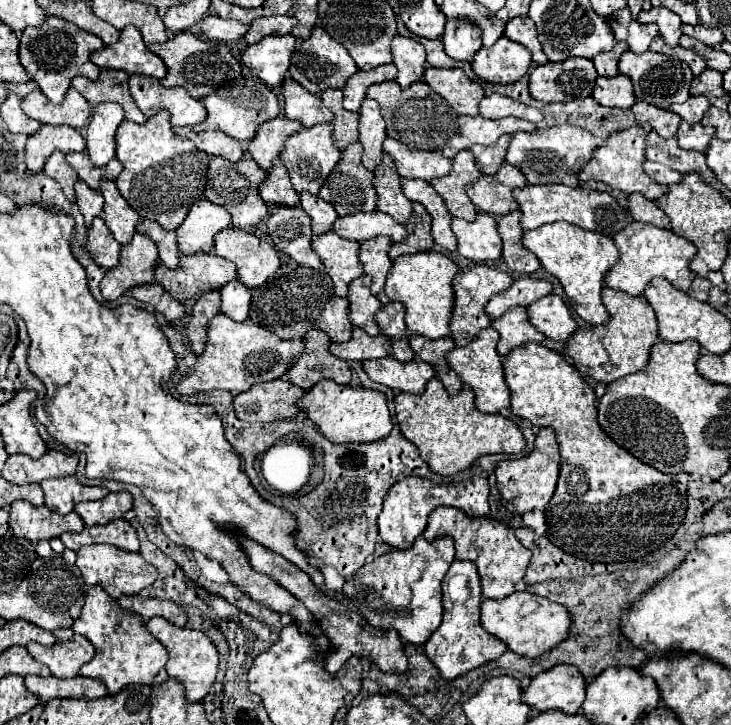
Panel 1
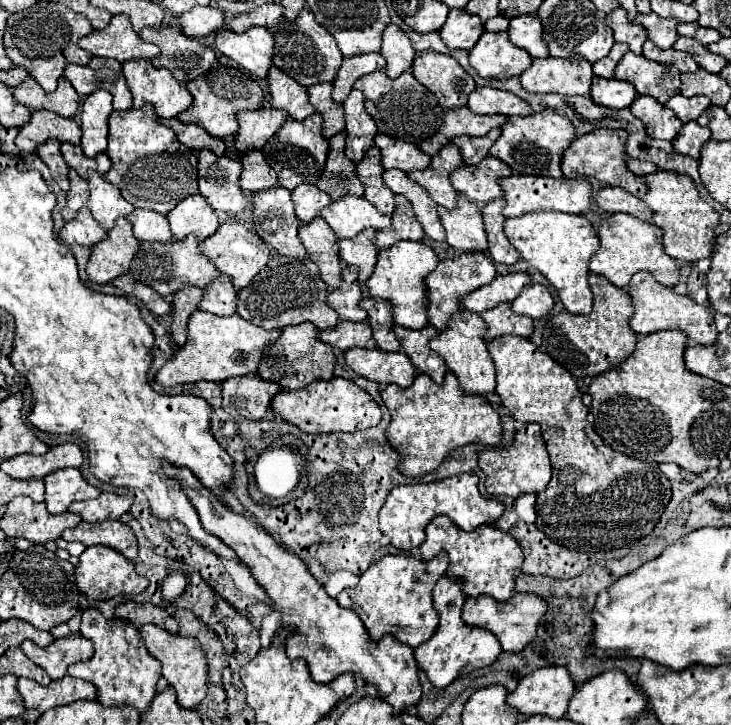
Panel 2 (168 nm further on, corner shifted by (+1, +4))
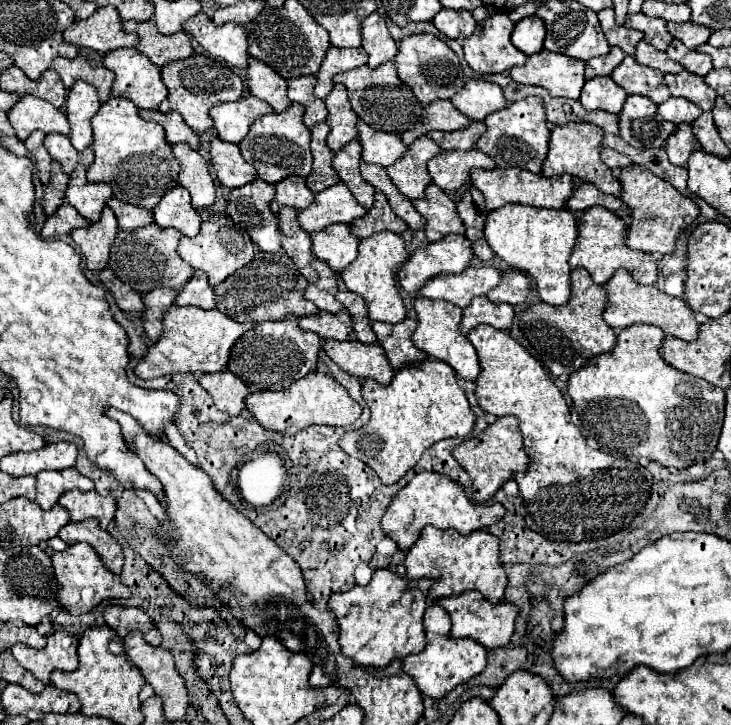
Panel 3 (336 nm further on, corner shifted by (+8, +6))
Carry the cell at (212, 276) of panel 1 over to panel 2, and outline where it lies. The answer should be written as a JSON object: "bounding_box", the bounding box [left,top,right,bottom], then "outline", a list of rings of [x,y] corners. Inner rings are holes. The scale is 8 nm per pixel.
{"bounding_box":[129,236,219,298],"outline":[[[189,236],[187,240],[177,240],[171,244],[155,244],[155,242],[143,242],[137,256],[133,258],[131,270],[129,274],[133,278],[139,278],[139,282],[145,282],[147,286],[151,286],[153,290],[157,290],[163,298],[173,298],[175,292],[189,288],[189,286],[197,286],[197,288],[205,288],[211,280],[215,280],[215,276],[219,274],[217,266],[205,258],[201,254],[201,248],[197,244],[195,236]]]}

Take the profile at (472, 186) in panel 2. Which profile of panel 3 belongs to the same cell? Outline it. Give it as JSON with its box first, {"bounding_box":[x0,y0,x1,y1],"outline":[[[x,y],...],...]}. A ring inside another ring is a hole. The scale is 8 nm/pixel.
{"bounding_box":[428,148,496,192],"outline":[[[472,148],[472,150],[446,150],[440,152],[438,156],[434,156],[432,160],[428,160],[428,172],[432,176],[432,182],[436,186],[440,186],[444,192],[454,192],[460,188],[470,188],[468,184],[468,172],[472,168],[484,168],[484,170],[492,170],[496,168],[494,160]]]}

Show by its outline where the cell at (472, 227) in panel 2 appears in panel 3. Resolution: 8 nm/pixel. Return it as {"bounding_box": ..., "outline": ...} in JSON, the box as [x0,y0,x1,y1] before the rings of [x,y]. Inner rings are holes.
{"bounding_box":[412,184,464,242],"outline":[[[428,184],[426,196],[412,200],[414,208],[426,218],[426,238],[436,242],[448,234],[464,234],[464,224],[456,216],[456,204],[436,186]]]}

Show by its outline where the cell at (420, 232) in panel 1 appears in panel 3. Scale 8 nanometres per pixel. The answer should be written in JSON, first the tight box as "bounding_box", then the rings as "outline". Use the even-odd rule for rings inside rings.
{"bounding_box":[350,192,408,238],"outline":[[[376,192],[374,194],[374,206],[362,218],[354,220],[350,224],[350,230],[358,238],[368,238],[368,236],[372,236],[376,232],[384,232],[384,230],[402,234],[404,230],[408,230],[408,224],[392,212],[386,196],[382,192]]]}

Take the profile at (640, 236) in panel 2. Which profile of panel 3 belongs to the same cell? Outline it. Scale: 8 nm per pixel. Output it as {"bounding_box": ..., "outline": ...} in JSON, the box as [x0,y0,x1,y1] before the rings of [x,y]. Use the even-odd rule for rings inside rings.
{"bounding_box":[568,206,658,284],"outline":[[[592,206],[592,208],[584,210],[580,216],[580,222],[578,222],[578,240],[574,244],[574,250],[572,250],[568,264],[572,268],[578,268],[578,266],[586,268],[596,284],[608,282],[618,268],[628,270],[630,276],[638,284],[656,284],[658,270],[656,270],[654,258],[648,252],[628,248],[624,244],[624,232],[626,230],[628,230],[628,224],[624,220],[620,220],[614,212],[608,212],[606,208]]]}

